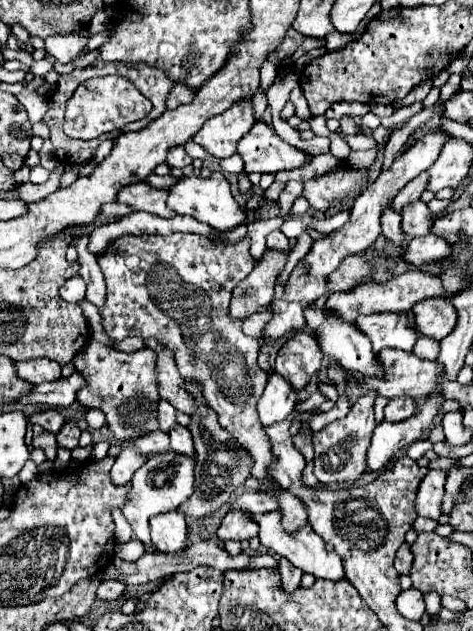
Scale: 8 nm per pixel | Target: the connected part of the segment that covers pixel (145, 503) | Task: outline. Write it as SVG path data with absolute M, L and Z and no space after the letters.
M175 451L159 453L149 457L149 461L133 475L129 501L123 507L125 519L131 523L137 539L147 545L149 551L149 517L175 511L183 501L187 501L193 495L193 481L195 481L195 457L181 455Z

